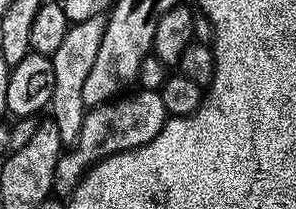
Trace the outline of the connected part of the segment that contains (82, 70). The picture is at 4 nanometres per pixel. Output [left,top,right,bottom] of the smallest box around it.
[48,16,106,146]

